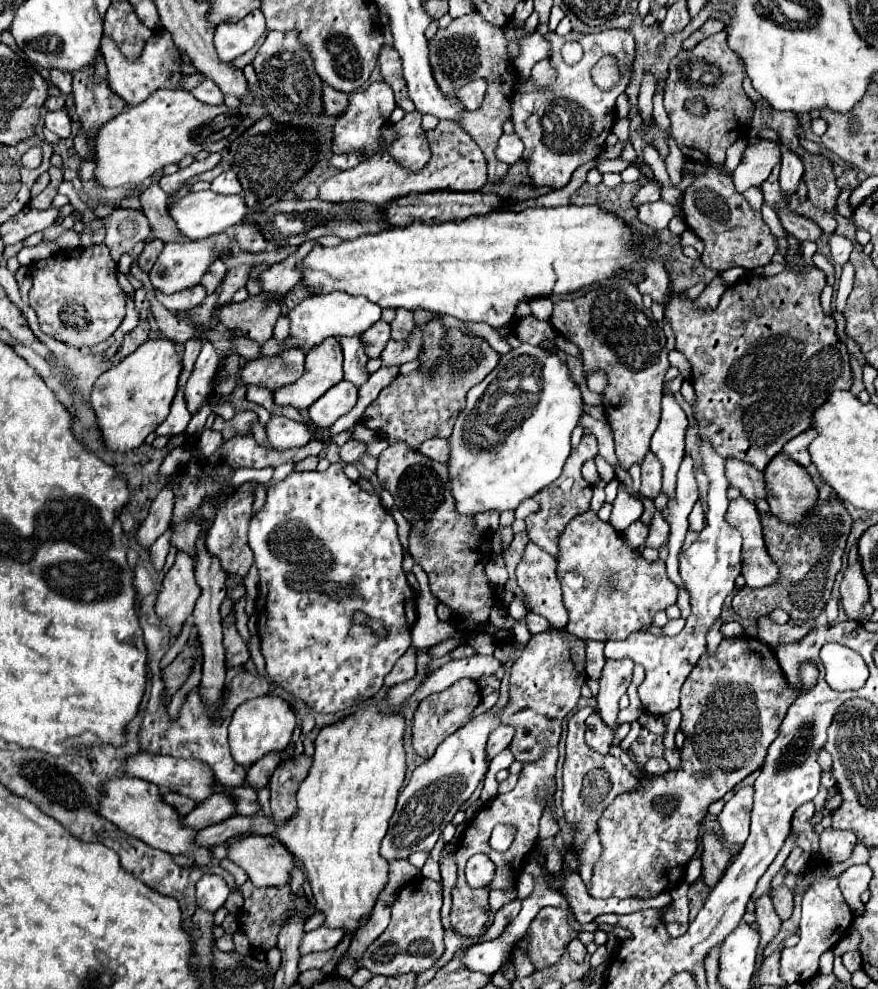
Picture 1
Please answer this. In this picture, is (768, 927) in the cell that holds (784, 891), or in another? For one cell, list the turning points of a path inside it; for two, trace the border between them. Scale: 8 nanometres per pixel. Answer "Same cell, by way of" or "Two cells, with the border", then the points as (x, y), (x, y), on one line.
Two cells, with the border (770, 892), (770, 896), (775, 911), (777, 912), (777, 915), (782, 919), (782, 921)

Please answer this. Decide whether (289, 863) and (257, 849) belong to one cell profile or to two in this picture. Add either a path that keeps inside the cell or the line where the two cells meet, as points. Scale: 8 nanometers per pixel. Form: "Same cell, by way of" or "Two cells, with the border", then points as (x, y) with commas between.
Same cell, by way of (273, 862)

